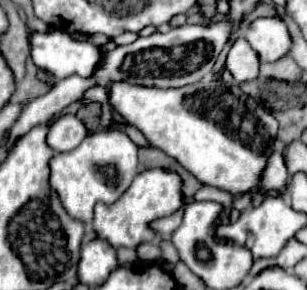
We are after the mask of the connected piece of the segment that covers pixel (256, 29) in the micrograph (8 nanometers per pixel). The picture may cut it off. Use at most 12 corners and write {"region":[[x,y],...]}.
{"region":[[281,18],[251,22],[247,42],[261,62],[277,62],[291,50]]}

